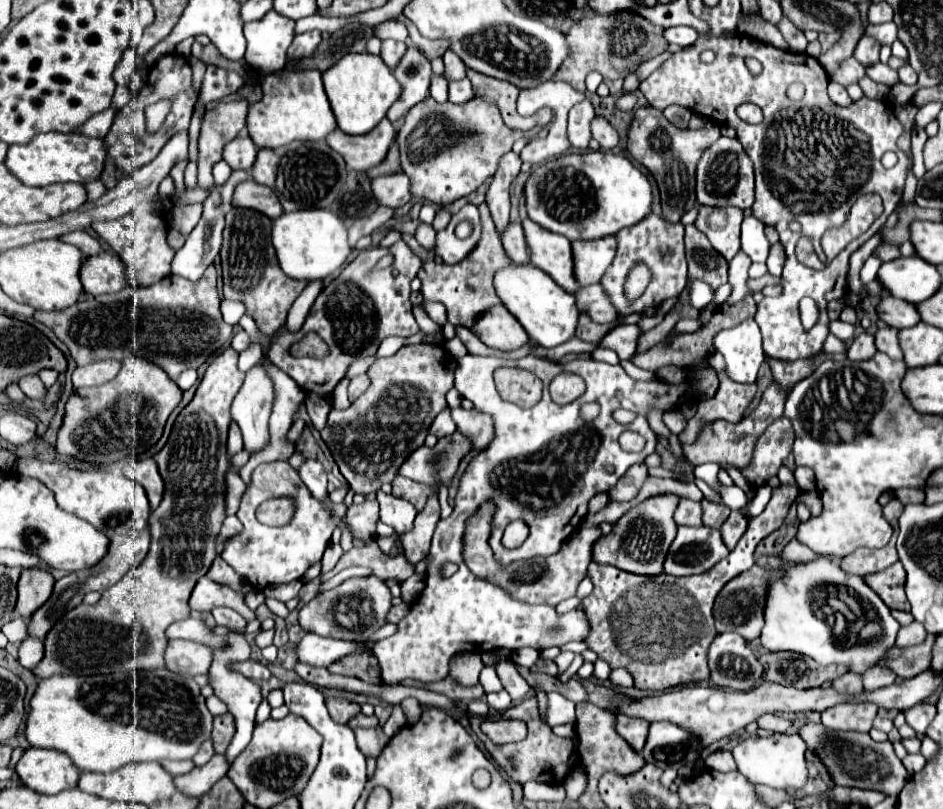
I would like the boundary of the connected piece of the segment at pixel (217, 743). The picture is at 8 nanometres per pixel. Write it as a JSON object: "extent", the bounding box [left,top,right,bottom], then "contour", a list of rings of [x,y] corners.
{"extent":[211,714,235,754],"contour":[[[223,714],[223,716],[217,716],[215,722],[213,722],[213,734],[211,734],[211,740],[213,740],[213,748],[217,754],[225,754],[231,738],[235,734],[235,726],[233,726],[233,716],[231,714]]]}

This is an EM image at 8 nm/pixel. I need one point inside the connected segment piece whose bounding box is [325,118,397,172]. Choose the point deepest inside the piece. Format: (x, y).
(362, 152)

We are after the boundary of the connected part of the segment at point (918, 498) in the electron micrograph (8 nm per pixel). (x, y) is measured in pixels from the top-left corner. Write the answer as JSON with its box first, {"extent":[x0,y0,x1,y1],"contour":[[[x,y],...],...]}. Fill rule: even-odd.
{"extent":[895,488,925,504],"contour":[[[901,488],[895,492],[895,496],[899,498],[901,504],[911,504],[911,502],[923,502],[925,500],[925,494],[923,490],[913,490],[913,488]]]}

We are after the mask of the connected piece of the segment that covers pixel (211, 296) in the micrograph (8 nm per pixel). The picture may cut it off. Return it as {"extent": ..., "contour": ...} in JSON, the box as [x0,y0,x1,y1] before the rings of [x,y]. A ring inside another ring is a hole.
{"extent":[33,264,233,380],"contour":[[[211,264],[205,274],[197,280],[185,280],[179,276],[167,276],[161,282],[149,286],[149,308],[143,308],[135,302],[119,302],[119,314],[117,314],[117,306],[113,304],[101,304],[95,298],[91,300],[79,300],[69,308],[63,310],[53,310],[53,312],[43,312],[43,310],[35,310],[33,318],[45,326],[49,326],[55,336],[67,344],[73,360],[83,366],[83,364],[91,364],[97,360],[105,360],[105,358],[115,358],[115,360],[125,360],[129,354],[137,354],[143,358],[153,360],[155,364],[159,364],[169,378],[177,380],[179,374],[187,368],[199,368],[209,354],[217,352],[231,336],[233,326],[229,326],[227,322],[223,322],[221,318],[221,298],[217,292],[217,274],[215,274],[215,266]]]}

